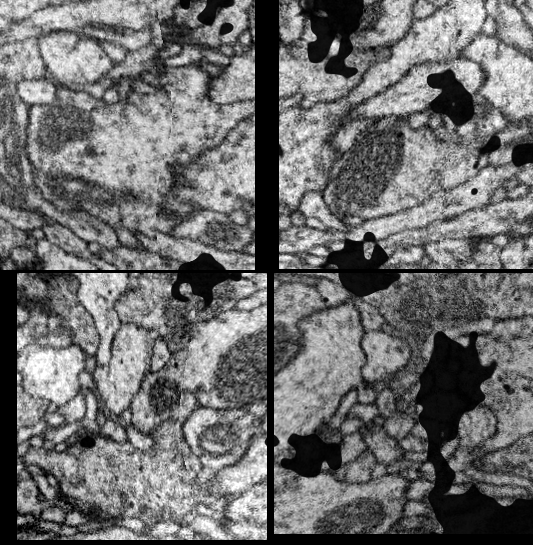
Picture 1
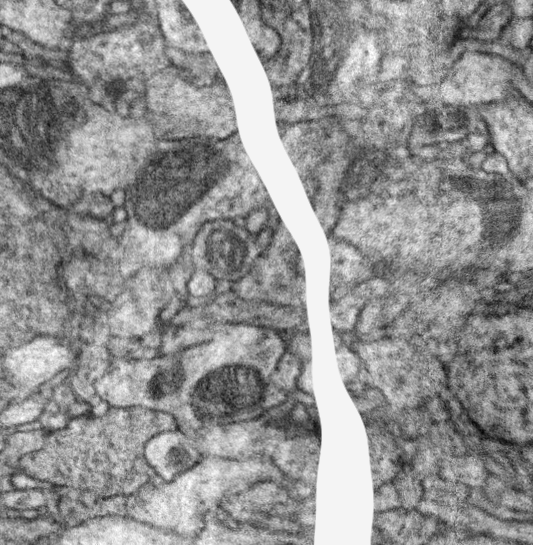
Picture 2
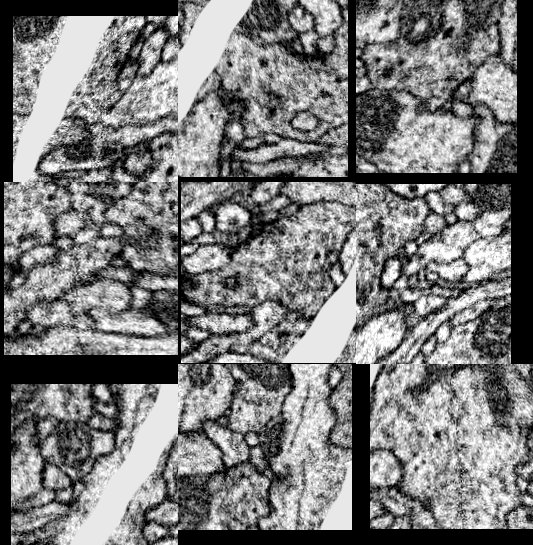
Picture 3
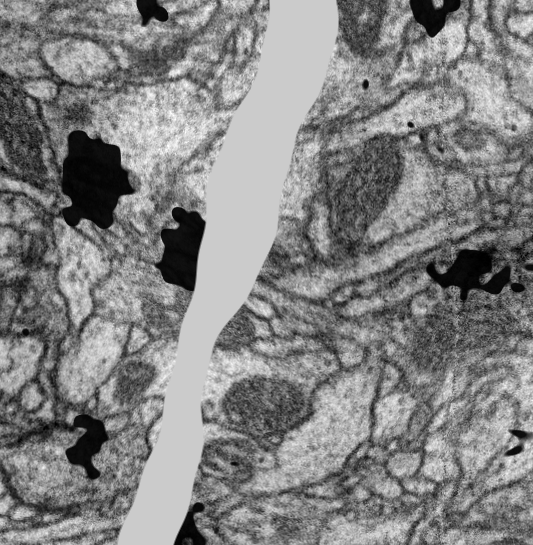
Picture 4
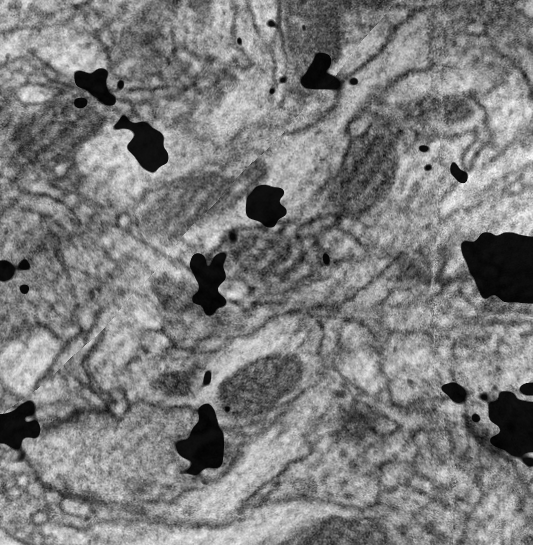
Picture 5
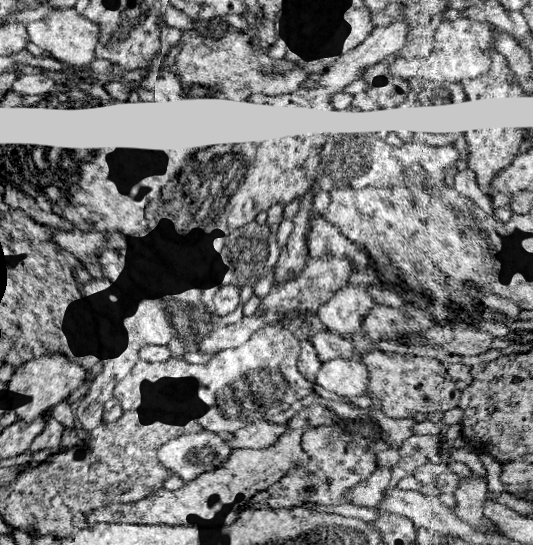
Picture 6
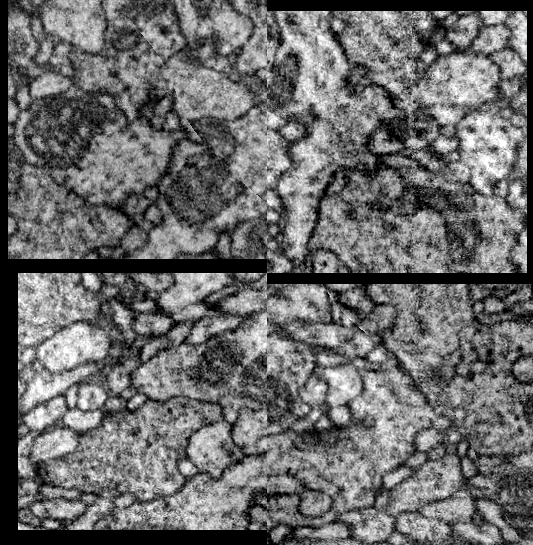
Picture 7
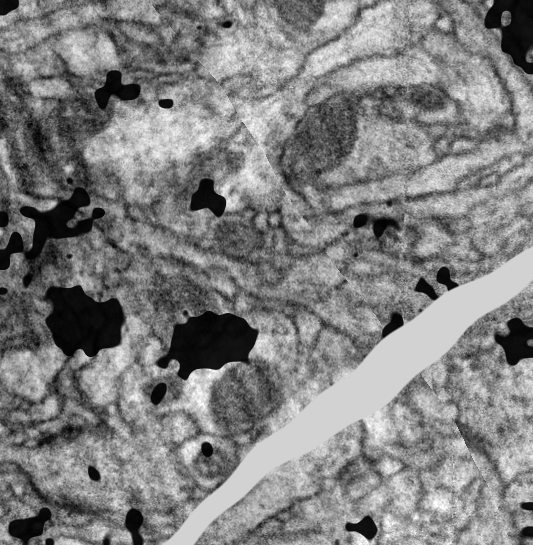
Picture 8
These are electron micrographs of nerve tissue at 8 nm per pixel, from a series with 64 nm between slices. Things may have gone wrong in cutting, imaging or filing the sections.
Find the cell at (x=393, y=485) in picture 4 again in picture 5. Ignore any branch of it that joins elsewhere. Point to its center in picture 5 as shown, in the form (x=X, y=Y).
(x=449, y=524)

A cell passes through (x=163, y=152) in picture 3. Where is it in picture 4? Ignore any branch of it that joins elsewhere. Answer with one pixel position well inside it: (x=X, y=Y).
(x=488, y=98)

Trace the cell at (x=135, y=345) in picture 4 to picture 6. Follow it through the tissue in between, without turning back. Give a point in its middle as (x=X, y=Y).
(x=151, y=353)

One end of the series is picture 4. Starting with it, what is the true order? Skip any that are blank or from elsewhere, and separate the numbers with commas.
4, 1, 8, 5, 6, 2, 7, 3

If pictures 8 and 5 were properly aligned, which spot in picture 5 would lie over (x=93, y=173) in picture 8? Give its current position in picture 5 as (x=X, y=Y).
(x=85, y=177)

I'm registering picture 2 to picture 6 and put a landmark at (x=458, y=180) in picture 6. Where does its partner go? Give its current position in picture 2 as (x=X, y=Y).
(x=486, y=163)

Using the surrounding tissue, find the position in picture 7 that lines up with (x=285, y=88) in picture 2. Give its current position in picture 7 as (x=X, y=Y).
(x=262, y=72)

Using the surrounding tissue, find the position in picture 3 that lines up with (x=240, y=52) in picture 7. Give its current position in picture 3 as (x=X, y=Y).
(x=230, y=413)

